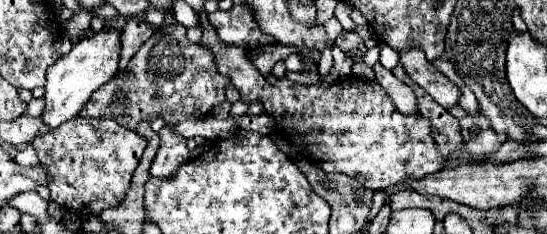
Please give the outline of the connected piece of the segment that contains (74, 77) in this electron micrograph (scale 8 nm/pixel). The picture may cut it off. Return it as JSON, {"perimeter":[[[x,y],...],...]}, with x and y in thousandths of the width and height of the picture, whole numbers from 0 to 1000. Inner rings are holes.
{"perimeter":[[[188,120],[181,145],[144,171],[126,231],[112,239],[93,291],[86,291],[86,359],[82,359],[82,410],[79,410],[82,462],[71,504],[93,556],[137,504],[148,479],[148,462],[159,444],[166,402],[210,325],[214,265],[218,265],[218,145],[210,128]]]}

